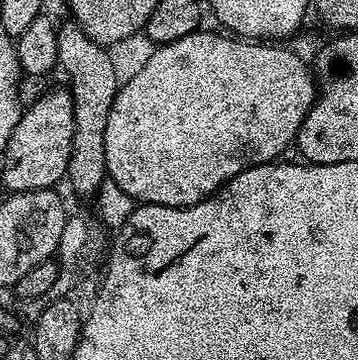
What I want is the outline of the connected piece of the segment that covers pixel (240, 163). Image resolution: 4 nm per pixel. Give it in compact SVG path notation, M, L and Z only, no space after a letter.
M199 31L192 35L184 35L184 39L176 39L176 43L159 45L154 54L131 75L121 82L116 99L112 103L112 111L108 115L108 127L104 130L104 159L106 175L114 181L120 190L126 192L135 203L144 205L163 205L164 207L188 207L200 203L206 197L212 197L227 181L236 175L248 171L257 165L268 165L279 160L278 157L286 148L295 144L302 120L314 105L316 96L316 78L311 66L302 62L298 53L290 49L281 49L278 43L259 43L254 39L239 39L225 32L206 33Z

